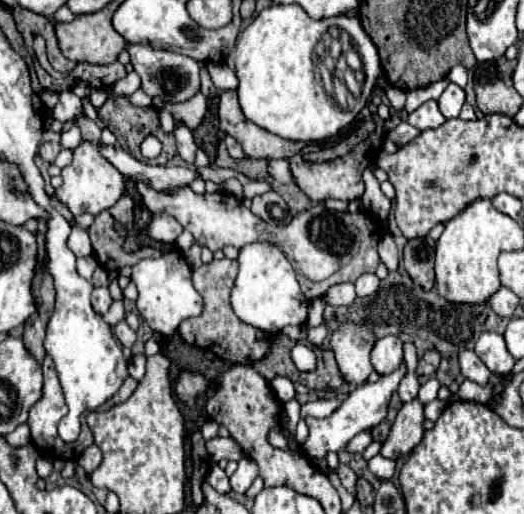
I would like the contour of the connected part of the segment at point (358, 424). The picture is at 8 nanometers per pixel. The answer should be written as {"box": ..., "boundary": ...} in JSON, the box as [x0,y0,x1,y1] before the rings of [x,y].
{"box":[305,363,405,459],"boundary":[[[401,363],[393,373],[389,375],[381,375],[377,383],[363,383],[359,385],[355,391],[349,393],[349,397],[333,411],[331,417],[325,419],[313,419],[307,417],[307,425],[309,425],[309,437],[305,441],[305,453],[313,459],[323,459],[329,451],[339,451],[341,447],[345,447],[357,433],[361,431],[369,431],[373,427],[377,427],[385,417],[387,417],[387,405],[391,399],[391,393],[397,391],[399,381],[405,377],[405,363]]]}

